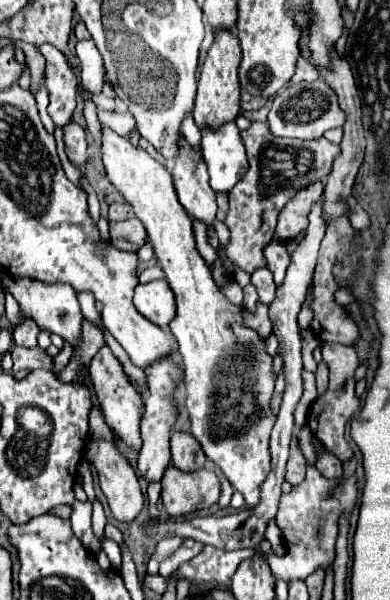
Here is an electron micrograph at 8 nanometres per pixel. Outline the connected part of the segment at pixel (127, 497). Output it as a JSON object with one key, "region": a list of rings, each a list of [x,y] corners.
{"region":[[[92,438],[86,448],[86,462],[90,466],[94,466],[98,472],[100,488],[102,488],[104,496],[108,498],[108,506],[110,506],[114,518],[122,520],[122,522],[130,522],[132,518],[136,518],[140,514],[140,510],[144,508],[144,496],[140,492],[140,484],[138,484],[138,476],[136,476],[134,468],[130,466],[128,458],[118,450],[118,444],[114,440],[94,440]]]}

